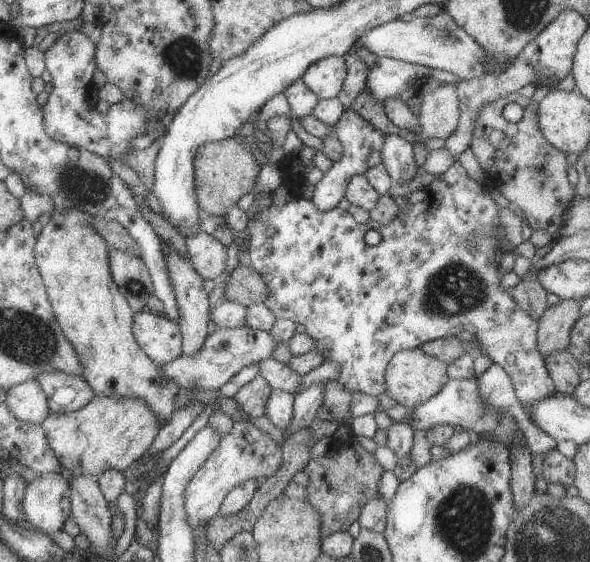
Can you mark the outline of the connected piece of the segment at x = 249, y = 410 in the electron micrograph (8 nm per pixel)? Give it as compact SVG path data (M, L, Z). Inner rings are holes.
M256 375L248 383L241 386L231 397L236 403L236 408L246 416L246 418L256 418L265 414L265 402L271 388L260 375Z

